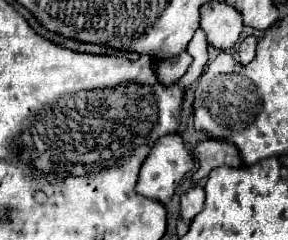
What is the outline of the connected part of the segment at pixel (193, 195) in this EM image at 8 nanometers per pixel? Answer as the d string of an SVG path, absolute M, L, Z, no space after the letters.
M202 185L188 187L182 193L182 197L180 197L180 215L182 215L182 219L192 221L202 211L204 199L206 199L206 193L204 193L204 187Z

